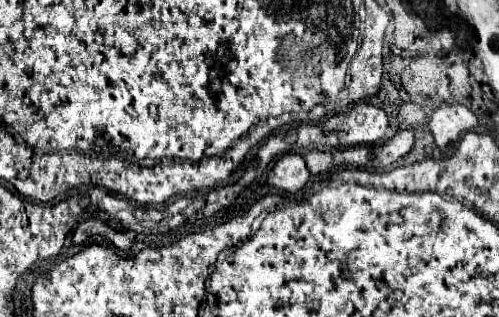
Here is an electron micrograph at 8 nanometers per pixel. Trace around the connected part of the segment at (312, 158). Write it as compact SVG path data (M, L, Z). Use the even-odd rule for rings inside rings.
M313 150L305 156L305 162L307 162L307 168L313 176L317 174L323 174L327 170L333 170L333 156L329 152L319 152L319 150Z

